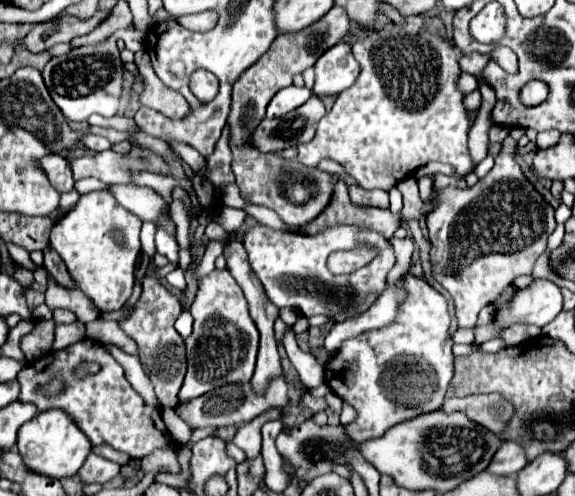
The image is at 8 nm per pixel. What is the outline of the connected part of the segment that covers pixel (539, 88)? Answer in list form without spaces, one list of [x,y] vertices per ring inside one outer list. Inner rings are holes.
[[[529,81],[521,93],[519,93],[519,99],[525,107],[535,107],[539,103],[543,103],[549,95],[549,87],[543,83],[543,81]]]

